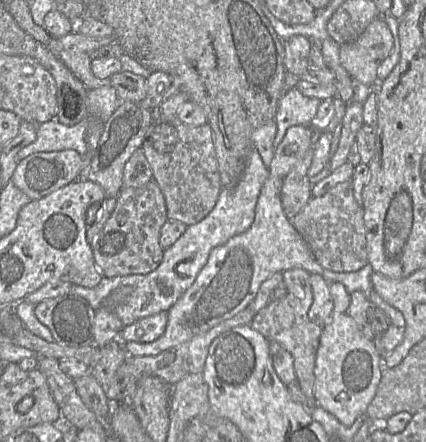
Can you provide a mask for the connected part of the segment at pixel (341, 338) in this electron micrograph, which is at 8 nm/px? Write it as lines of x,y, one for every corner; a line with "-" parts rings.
338,282
329,283
334,307
330,320
322,327
319,347
315,362
315,400
327,412
335,416
344,426
351,426
361,415
365,415
370,402
375,396
382,375
383,357
376,349
374,340
365,338
349,314
350,294

